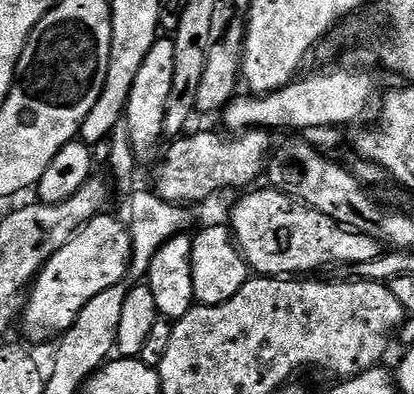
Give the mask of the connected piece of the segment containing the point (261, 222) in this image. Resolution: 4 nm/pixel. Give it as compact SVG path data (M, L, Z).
M271 188L246 195L232 210L230 229L244 261L260 276L300 276L303 275L300 274L303 270L316 270L319 266L332 266L335 262L349 262L349 267L355 268L358 264L374 260L382 253L379 239L338 226L334 220L330 220L330 216L309 210L307 206L286 197L281 190Z

